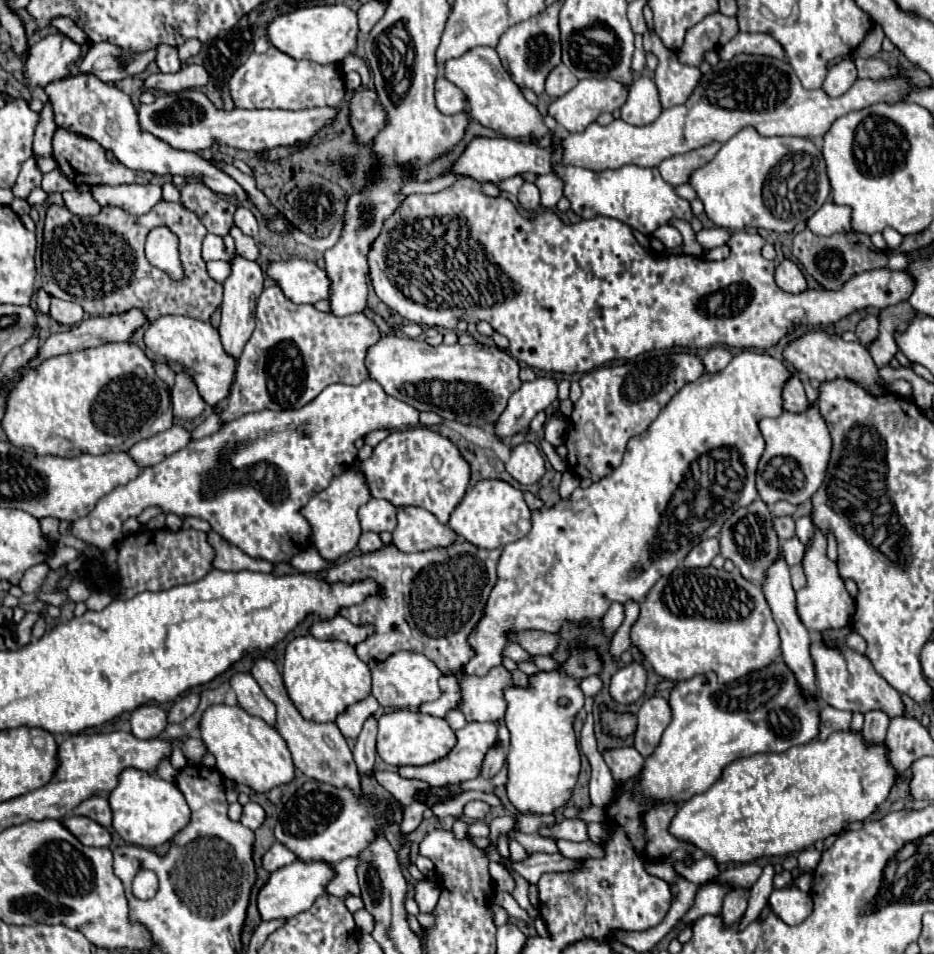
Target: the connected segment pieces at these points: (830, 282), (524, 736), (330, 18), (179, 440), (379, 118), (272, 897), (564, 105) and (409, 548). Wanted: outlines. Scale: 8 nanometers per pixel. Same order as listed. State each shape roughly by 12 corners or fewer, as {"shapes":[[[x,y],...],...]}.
{"shapes":[[[863,233],[795,235],[793,257],[823,289],[887,267]],[[593,649],[505,691],[509,801],[551,813],[579,775]],[[345,5],[275,17],[271,45],[319,65],[357,49],[357,13]],[[183,425],[135,443],[129,455],[141,467],[161,463],[191,441]],[[357,89],[349,99],[349,125],[359,145],[385,123],[377,93]],[[293,861],[257,893],[263,921],[289,919],[325,893],[329,863]],[[581,79],[549,105],[569,133],[585,131],[601,113],[619,109],[627,87]],[[399,507],[403,553],[449,547],[455,531],[421,507]]]}

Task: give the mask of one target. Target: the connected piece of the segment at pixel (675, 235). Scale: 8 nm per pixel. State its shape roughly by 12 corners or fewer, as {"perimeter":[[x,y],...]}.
{"perimeter":[[671,225],[657,227],[651,237],[661,241],[665,249],[683,243],[681,233]]}

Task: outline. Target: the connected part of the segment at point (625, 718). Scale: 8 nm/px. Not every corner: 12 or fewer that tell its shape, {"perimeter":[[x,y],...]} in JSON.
{"perimeter":[[601,707],[601,725],[611,735],[635,731],[633,715],[615,715]]}

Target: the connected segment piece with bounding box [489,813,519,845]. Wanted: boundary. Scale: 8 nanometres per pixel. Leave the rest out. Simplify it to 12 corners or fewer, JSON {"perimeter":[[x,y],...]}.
{"perimeter":[[501,815],[489,823],[489,841],[495,845],[499,835],[511,831],[517,815]]}

